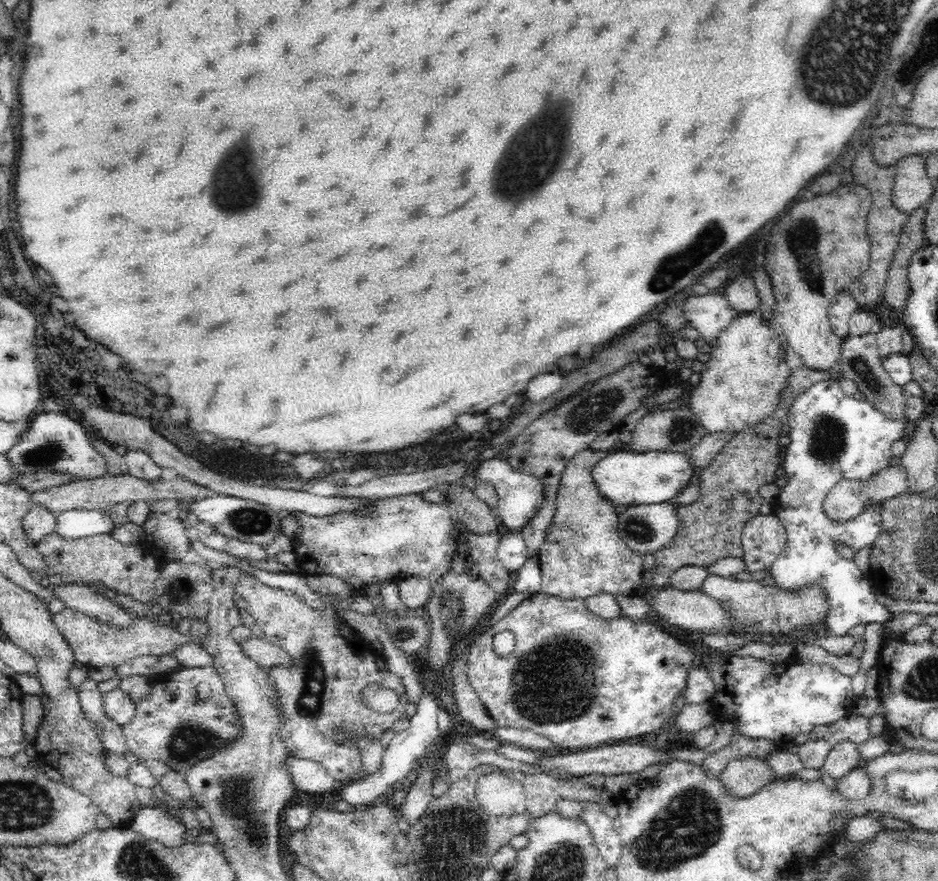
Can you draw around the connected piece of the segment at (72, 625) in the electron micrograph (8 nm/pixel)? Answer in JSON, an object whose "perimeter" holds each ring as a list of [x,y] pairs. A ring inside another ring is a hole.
{"perimeter":[[[64,608],[54,616],[54,626],[60,630],[60,636],[64,636],[70,642],[70,648],[74,652],[76,664],[86,664],[90,668],[100,668],[100,666],[122,666],[130,658],[136,656],[164,656],[172,654],[178,646],[182,644],[194,644],[202,646],[202,640],[208,634],[208,626],[202,620],[194,620],[194,624],[188,626],[178,626],[174,630],[160,626],[158,620],[152,618],[136,618],[128,628],[118,630],[108,624],[96,622],[92,616]]]}

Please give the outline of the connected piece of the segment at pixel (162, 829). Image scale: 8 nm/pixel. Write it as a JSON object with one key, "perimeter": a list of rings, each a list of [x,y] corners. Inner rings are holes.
{"perimeter":[[[140,808],[134,820],[128,824],[130,830],[138,832],[146,840],[158,840],[160,844],[174,848],[188,844],[184,840],[186,826],[176,816],[170,816],[168,810],[156,808]]]}

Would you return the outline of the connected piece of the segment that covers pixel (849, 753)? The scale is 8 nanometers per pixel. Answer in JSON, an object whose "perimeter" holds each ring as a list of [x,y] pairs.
{"perimeter":[[[840,742],[836,744],[830,754],[826,756],[822,774],[832,776],[834,780],[844,778],[848,772],[852,772],[854,768],[858,768],[860,764],[860,752],[858,752],[858,744],[854,742]]]}

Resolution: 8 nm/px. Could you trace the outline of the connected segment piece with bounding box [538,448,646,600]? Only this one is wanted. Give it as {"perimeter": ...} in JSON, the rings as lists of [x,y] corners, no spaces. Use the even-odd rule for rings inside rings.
{"perimeter":[[[582,450],[564,468],[556,514],[552,518],[552,528],[544,544],[538,550],[538,562],[542,572],[542,594],[558,596],[564,600],[586,600],[596,594],[612,596],[634,596],[642,588],[644,576],[644,556],[628,550],[626,542],[618,536],[620,514],[616,506],[600,498],[594,482],[592,468],[608,452]]]}

